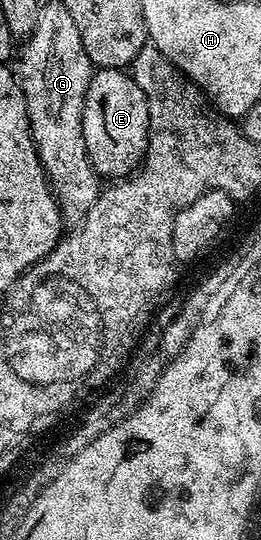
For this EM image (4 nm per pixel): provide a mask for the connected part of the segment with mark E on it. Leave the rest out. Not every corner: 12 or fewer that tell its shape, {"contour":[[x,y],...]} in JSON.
{"contour":[[93,70],[82,109],[88,160],[108,181],[144,162],[146,93]]}

